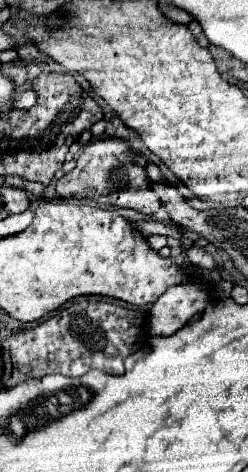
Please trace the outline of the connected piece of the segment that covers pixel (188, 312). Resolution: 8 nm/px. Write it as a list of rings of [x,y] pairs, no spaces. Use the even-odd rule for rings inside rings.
[[[179,284],[159,296],[149,312],[149,336],[171,336],[209,304],[201,284]]]

